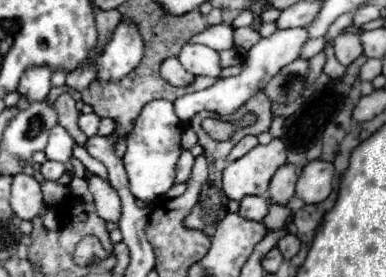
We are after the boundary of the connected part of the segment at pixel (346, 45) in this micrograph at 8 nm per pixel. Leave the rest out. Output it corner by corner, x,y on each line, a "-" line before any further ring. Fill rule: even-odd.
352,32
340,34
332,44
334,44
336,60
338,60
342,66
350,66
350,64
362,54
362,44
360,44
358,34
352,34

